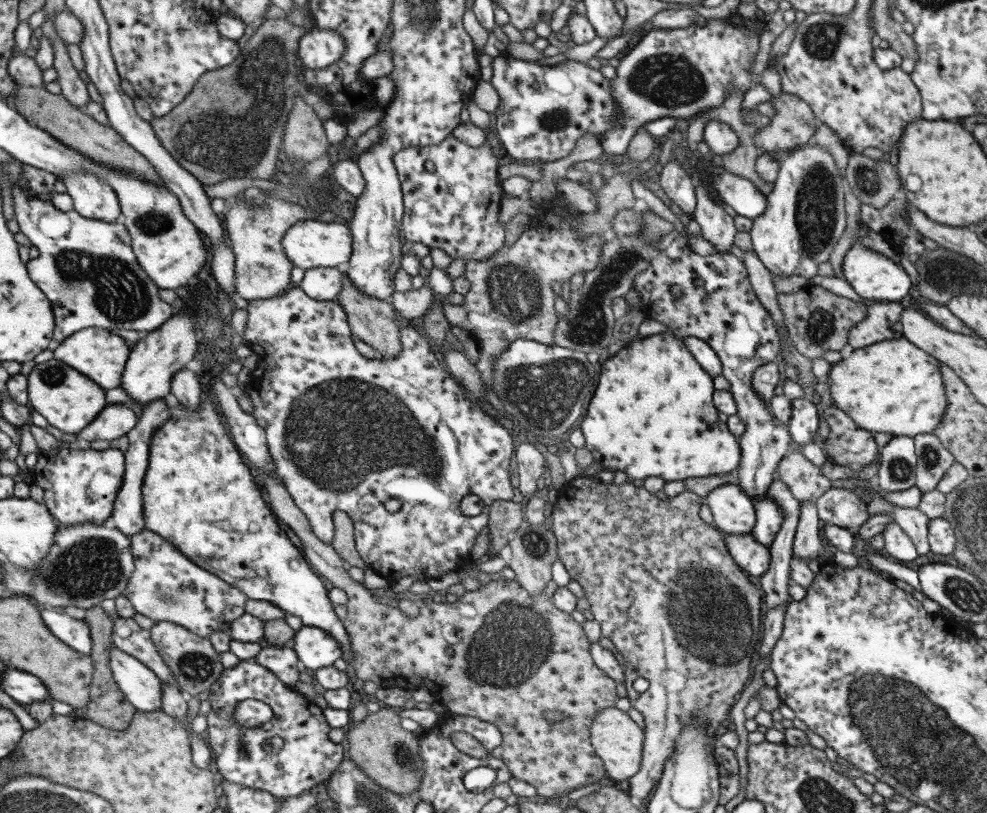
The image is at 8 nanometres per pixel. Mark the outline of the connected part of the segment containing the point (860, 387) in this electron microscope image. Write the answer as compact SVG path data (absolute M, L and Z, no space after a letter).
M903 336L874 342L865 348L846 349L841 355L842 359L831 363L827 372L829 394L835 408L842 410L859 428L911 439L916 434L931 433L936 428L946 405L943 378L940 375L940 366L943 364L936 358L911 344Z

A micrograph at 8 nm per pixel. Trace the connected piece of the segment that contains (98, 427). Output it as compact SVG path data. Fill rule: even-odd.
M123 403L110 404L101 409L101 412L85 428L75 434L88 442L92 440L115 440L125 436L137 422L137 417L130 407Z

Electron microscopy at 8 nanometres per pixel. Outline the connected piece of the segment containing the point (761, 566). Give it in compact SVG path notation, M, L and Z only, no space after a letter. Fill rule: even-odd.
M725 534L724 543L733 562L749 576L760 577L770 561L768 547L758 543L751 534Z

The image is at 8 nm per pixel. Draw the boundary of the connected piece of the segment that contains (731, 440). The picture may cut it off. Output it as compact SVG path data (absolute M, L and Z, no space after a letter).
M664 332L633 339L609 356L600 365L596 390L588 402L587 413L583 416L583 420L581 420L579 424L579 430L585 436L584 447L591 453L593 462L598 462L603 469L612 472L622 470L625 472L627 480L643 480L648 476L656 476L664 481L682 481L684 478L729 474L733 469L736 469L739 464L740 448L737 438L728 431L725 424L721 424L719 421L719 416L717 415L718 410L712 403L713 392L712 377L697 364L697 361L694 360L691 353L683 344L681 337L676 337L669 332Z

